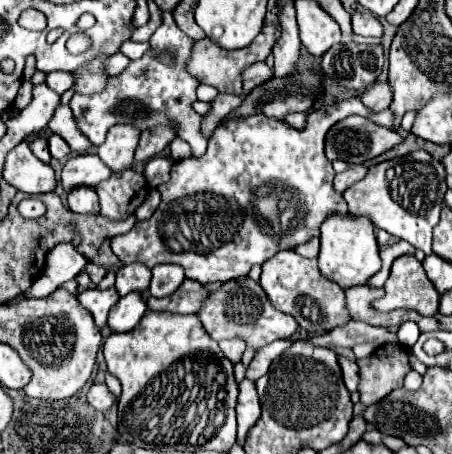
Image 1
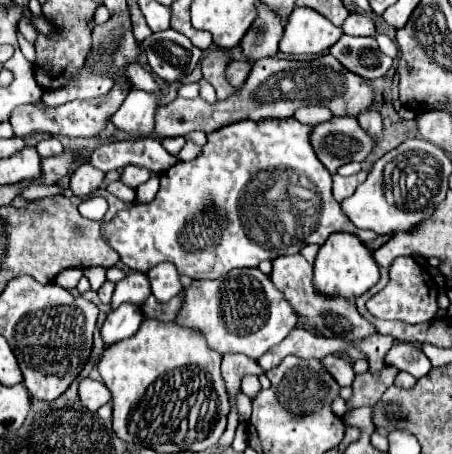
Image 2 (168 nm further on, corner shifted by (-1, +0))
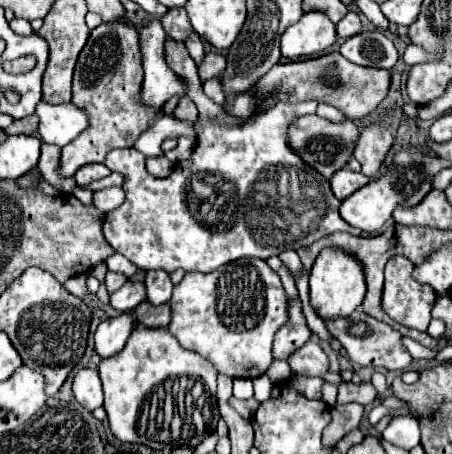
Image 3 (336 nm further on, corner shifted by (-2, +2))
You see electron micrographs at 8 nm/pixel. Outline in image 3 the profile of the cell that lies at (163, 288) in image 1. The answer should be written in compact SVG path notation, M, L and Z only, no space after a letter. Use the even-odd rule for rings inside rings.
M148 271L144 285L146 285L146 299L152 305L162 305L170 301L174 285L166 271Z

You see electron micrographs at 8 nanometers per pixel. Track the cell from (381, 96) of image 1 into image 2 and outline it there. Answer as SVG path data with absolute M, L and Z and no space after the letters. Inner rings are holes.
M367 109L361 115L357 115L357 119L359 119L361 127L365 131L369 131L369 135L373 135L373 137L381 135L381 115L377 109Z

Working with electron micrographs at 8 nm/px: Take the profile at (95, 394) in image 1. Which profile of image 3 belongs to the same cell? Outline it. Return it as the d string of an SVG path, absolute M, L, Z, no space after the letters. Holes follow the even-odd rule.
M80 369L74 375L72 389L74 389L76 401L84 409L94 411L94 409L102 407L102 383L100 383L96 369Z

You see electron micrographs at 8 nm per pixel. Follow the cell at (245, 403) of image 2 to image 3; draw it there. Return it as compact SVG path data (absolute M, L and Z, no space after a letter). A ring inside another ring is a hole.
M234 379L234 397L238 399L250 399L254 395L252 381L250 379Z

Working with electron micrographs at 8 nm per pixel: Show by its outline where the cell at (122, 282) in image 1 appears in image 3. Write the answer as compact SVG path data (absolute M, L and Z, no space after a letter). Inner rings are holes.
M128 281L124 287L120 287L118 291L114 291L110 295L110 305L118 311L126 311L126 309L134 309L136 305L140 305L146 299L146 289L144 283L138 281Z

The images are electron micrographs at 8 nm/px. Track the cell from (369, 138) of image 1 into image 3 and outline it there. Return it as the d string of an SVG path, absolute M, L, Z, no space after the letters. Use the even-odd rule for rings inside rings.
M318 115L298 117L288 127L288 143L290 143L290 149L294 149L294 153L306 165L310 165L318 173L322 173L326 179L330 179L334 171L342 169L348 163L348 159L352 157L352 149L354 149L354 143L356 143L358 135L360 135L358 133L358 127L352 121L332 123L332 121L324 121Z

